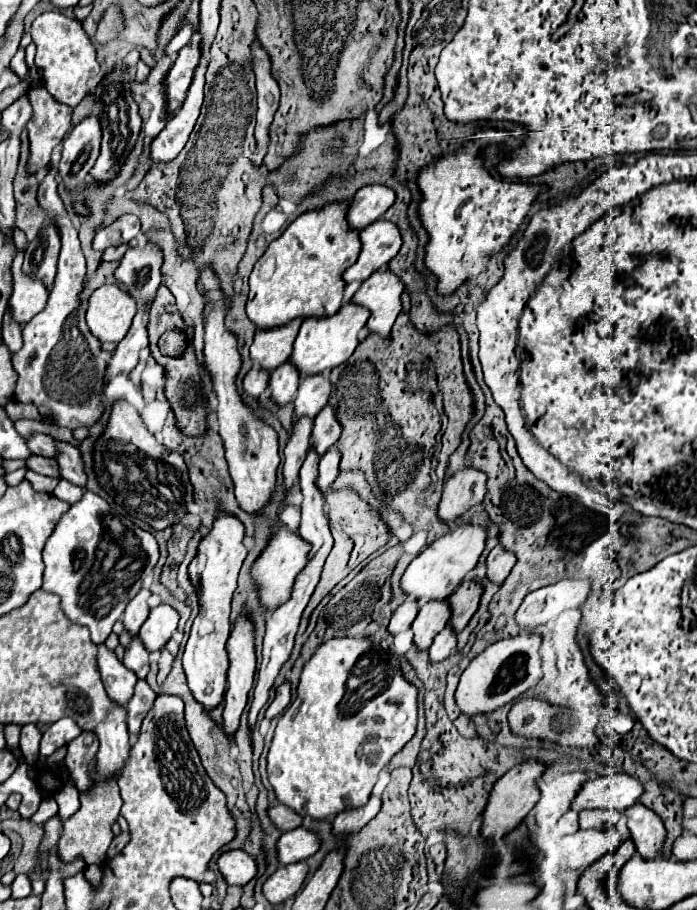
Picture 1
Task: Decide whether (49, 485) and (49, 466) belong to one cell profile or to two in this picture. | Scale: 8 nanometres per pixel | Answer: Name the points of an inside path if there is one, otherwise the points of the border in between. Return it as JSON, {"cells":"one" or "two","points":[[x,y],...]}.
{"cells":"two","points":[[27,469],[33,470],[38,474],[44,475],[45,477],[60,479]]}

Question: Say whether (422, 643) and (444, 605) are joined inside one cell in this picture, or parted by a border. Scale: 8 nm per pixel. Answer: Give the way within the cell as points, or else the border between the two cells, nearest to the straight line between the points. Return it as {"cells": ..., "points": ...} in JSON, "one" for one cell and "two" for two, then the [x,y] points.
{"cells":"one","points":[[433,624]]}

